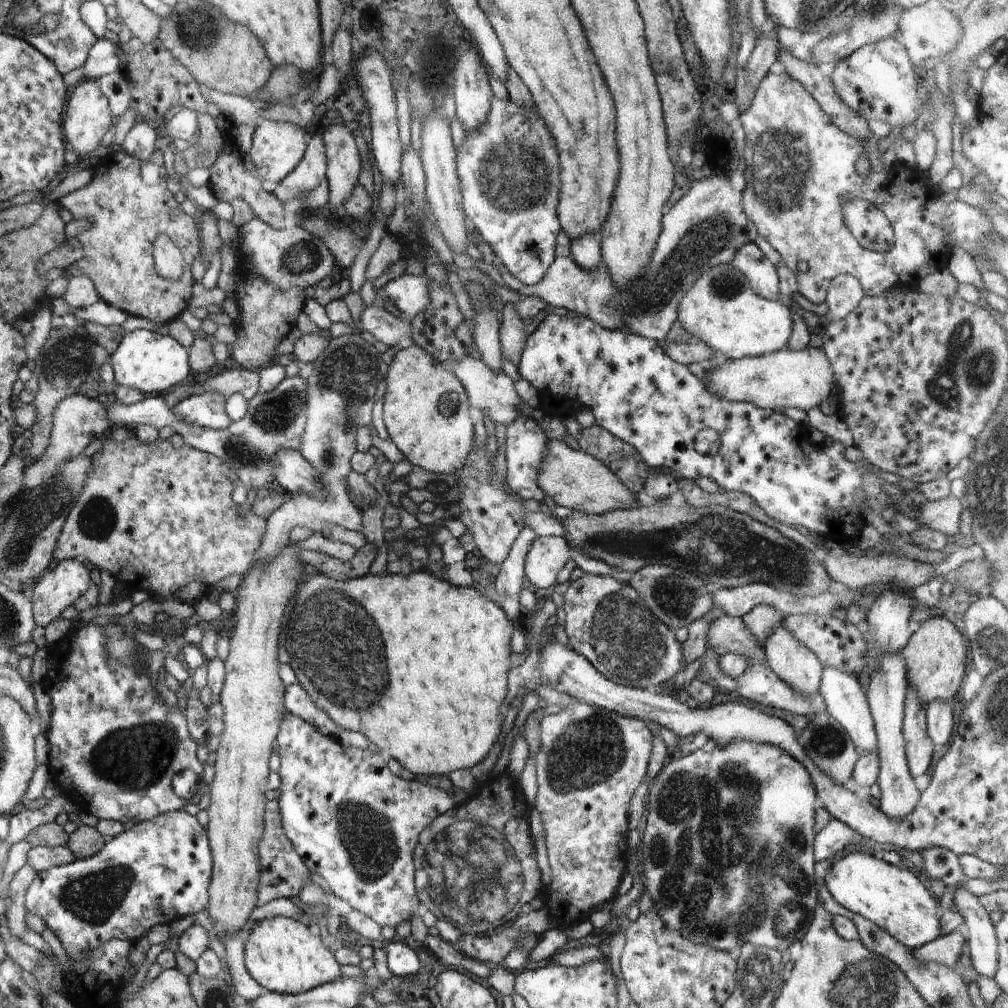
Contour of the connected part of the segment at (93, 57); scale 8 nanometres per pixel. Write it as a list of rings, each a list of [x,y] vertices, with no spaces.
[[[98,39],[86,60],[83,79],[97,81],[111,72],[119,71],[121,59],[117,52],[118,44],[108,39]]]

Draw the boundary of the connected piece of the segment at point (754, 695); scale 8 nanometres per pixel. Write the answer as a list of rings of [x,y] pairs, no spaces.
[[[748,665],[736,681],[739,690],[734,696],[738,698],[744,696],[747,700],[754,700],[778,710],[787,710],[792,714],[802,714],[808,718],[826,710],[824,699],[819,692],[803,695],[764,665]]]

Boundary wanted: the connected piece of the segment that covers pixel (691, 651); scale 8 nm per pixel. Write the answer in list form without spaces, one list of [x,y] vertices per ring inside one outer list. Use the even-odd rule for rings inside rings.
[[[712,607],[700,620],[692,621],[688,626],[688,638],[681,644],[686,666],[695,659],[704,655],[707,648],[708,629],[712,623],[726,615],[720,607]]]

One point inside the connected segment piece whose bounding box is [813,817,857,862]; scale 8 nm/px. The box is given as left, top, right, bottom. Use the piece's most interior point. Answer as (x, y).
(836, 835)

